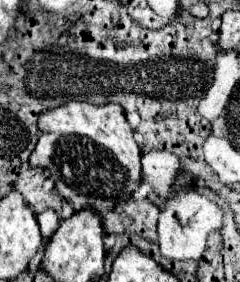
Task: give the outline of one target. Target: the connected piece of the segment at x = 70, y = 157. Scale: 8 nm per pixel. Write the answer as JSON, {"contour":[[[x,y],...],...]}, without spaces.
{"contour":[[[67,102],[55,110],[45,110],[39,114],[39,132],[41,138],[29,162],[31,166],[41,166],[51,172],[57,192],[65,200],[69,200],[75,206],[75,210],[91,206],[95,208],[95,212],[105,216],[113,206],[127,200],[127,196],[131,196],[131,192],[137,190],[141,182],[141,150],[119,104],[93,106],[87,102]]]}

